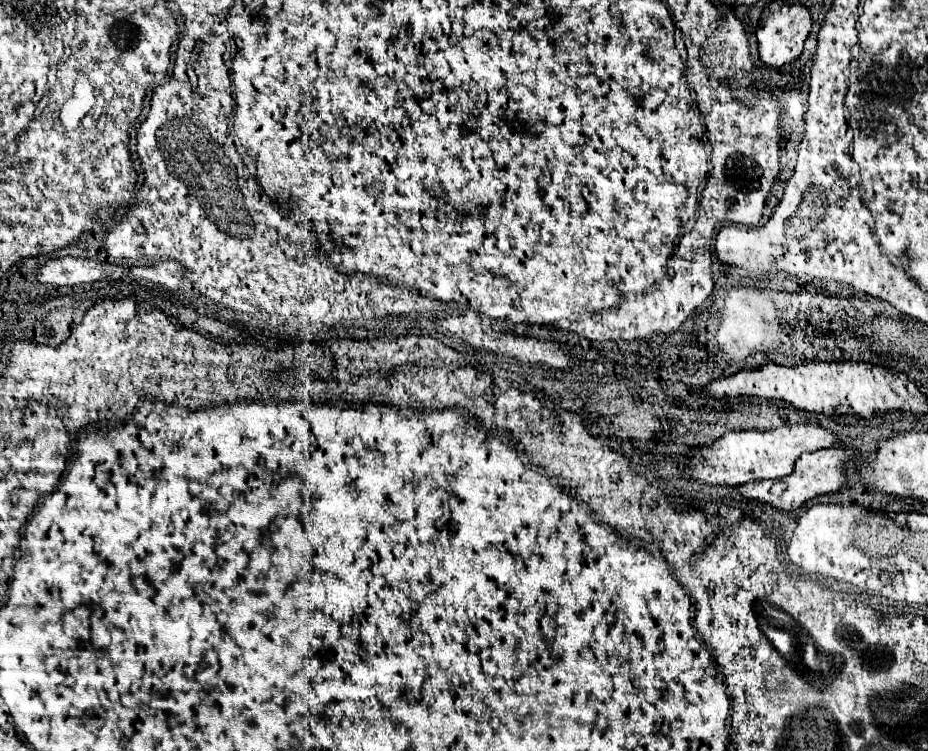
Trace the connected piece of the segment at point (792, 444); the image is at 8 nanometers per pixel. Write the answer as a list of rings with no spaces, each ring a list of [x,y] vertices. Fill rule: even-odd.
[[[795,424],[785,428],[773,428],[765,432],[757,430],[739,430],[725,432],[715,444],[701,450],[693,450],[693,458],[687,470],[687,476],[701,480],[705,484],[747,484],[765,478],[781,478],[793,472],[793,464],[803,452],[815,452],[821,448],[831,448],[837,444],[837,436],[827,428],[815,424]]]

